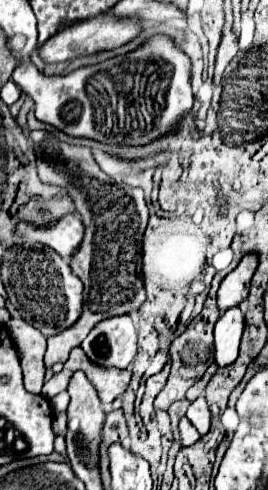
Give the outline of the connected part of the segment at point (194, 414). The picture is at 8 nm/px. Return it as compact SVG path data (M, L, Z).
M198 397L198 399L188 407L186 417L188 417L188 421L198 429L200 435L206 435L206 433L208 433L208 429L210 429L210 409L208 409L204 397Z

